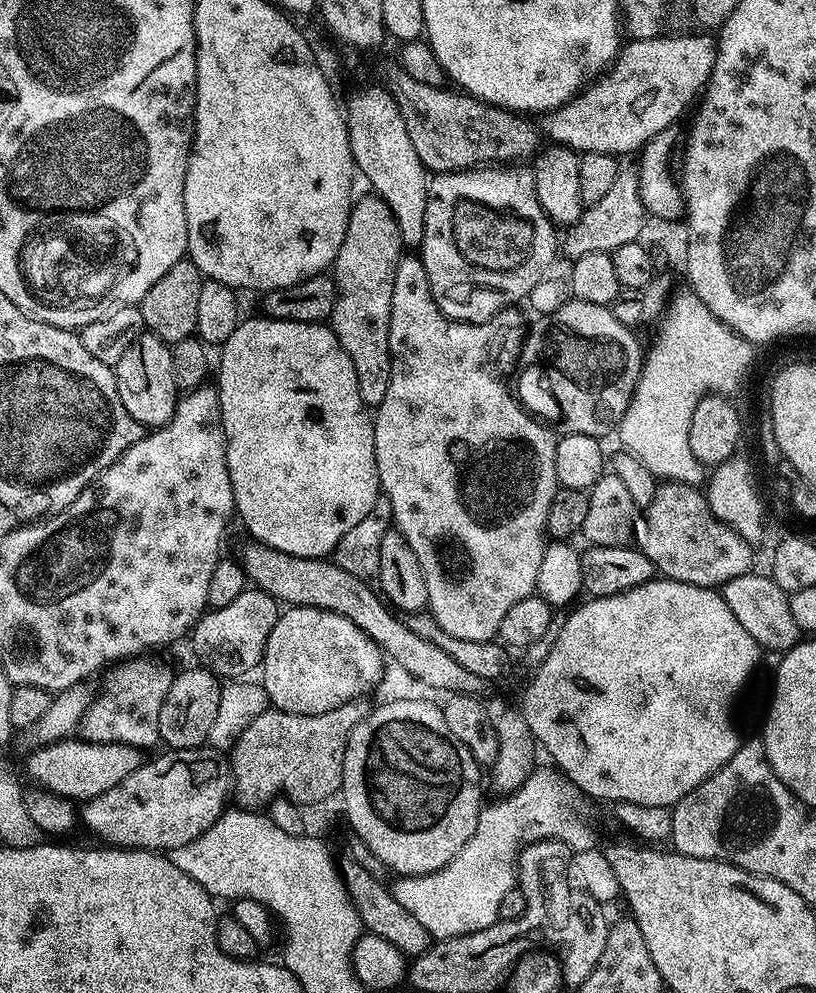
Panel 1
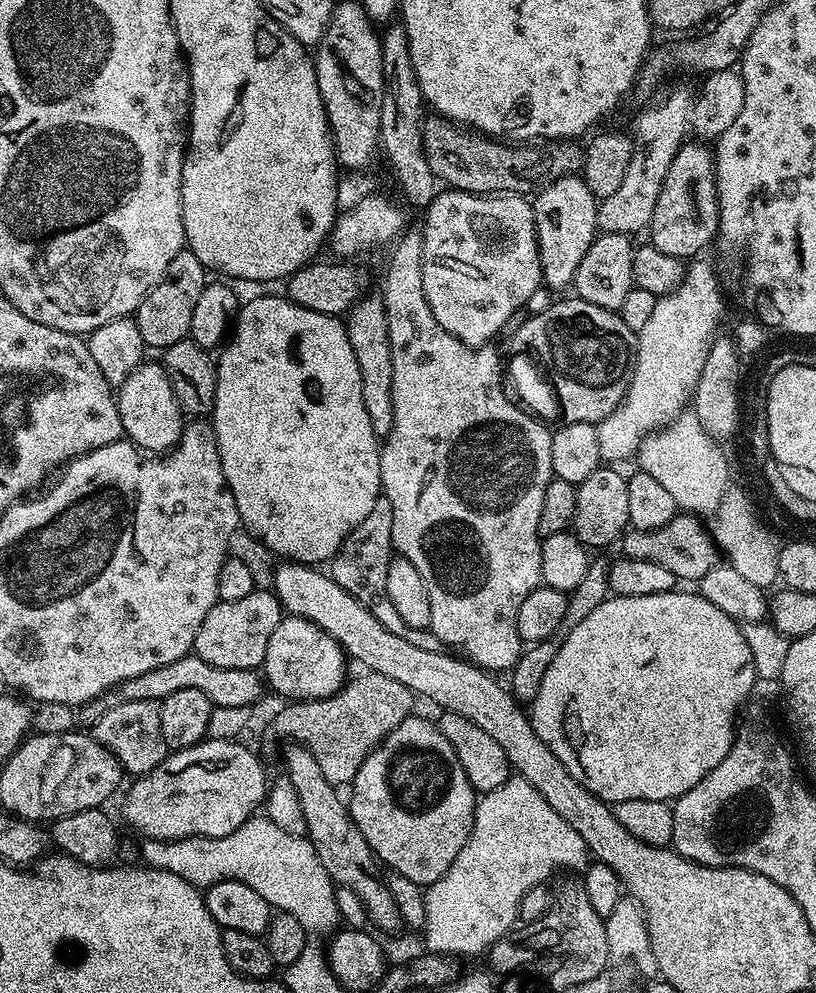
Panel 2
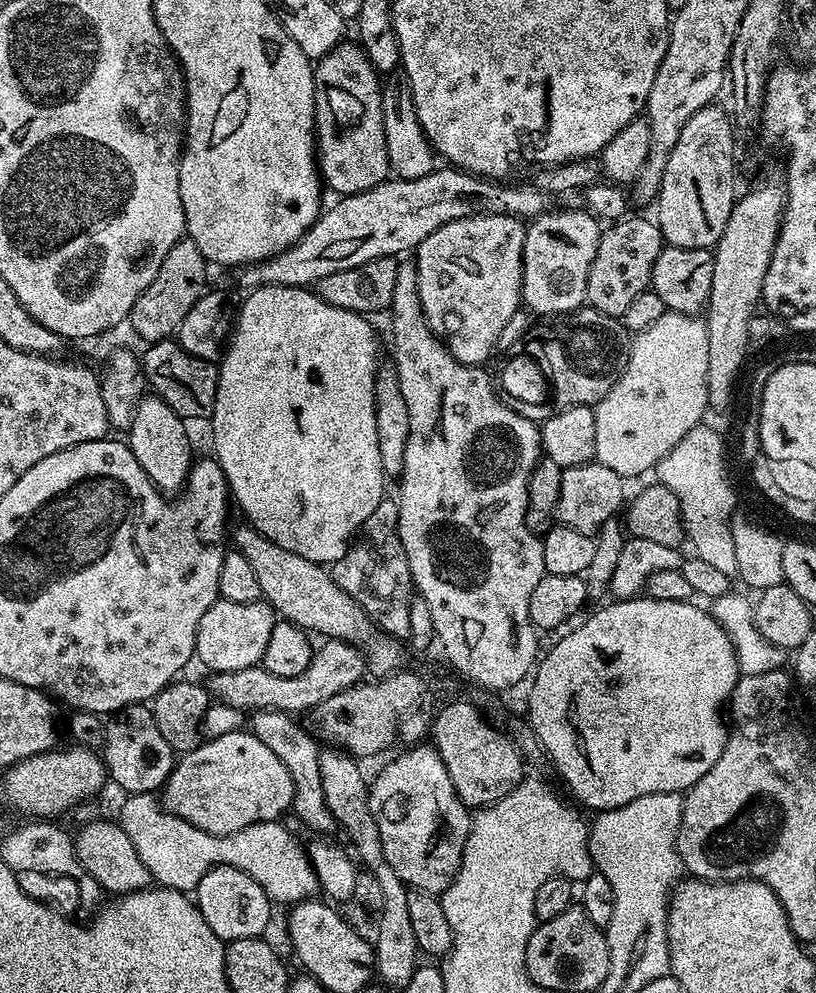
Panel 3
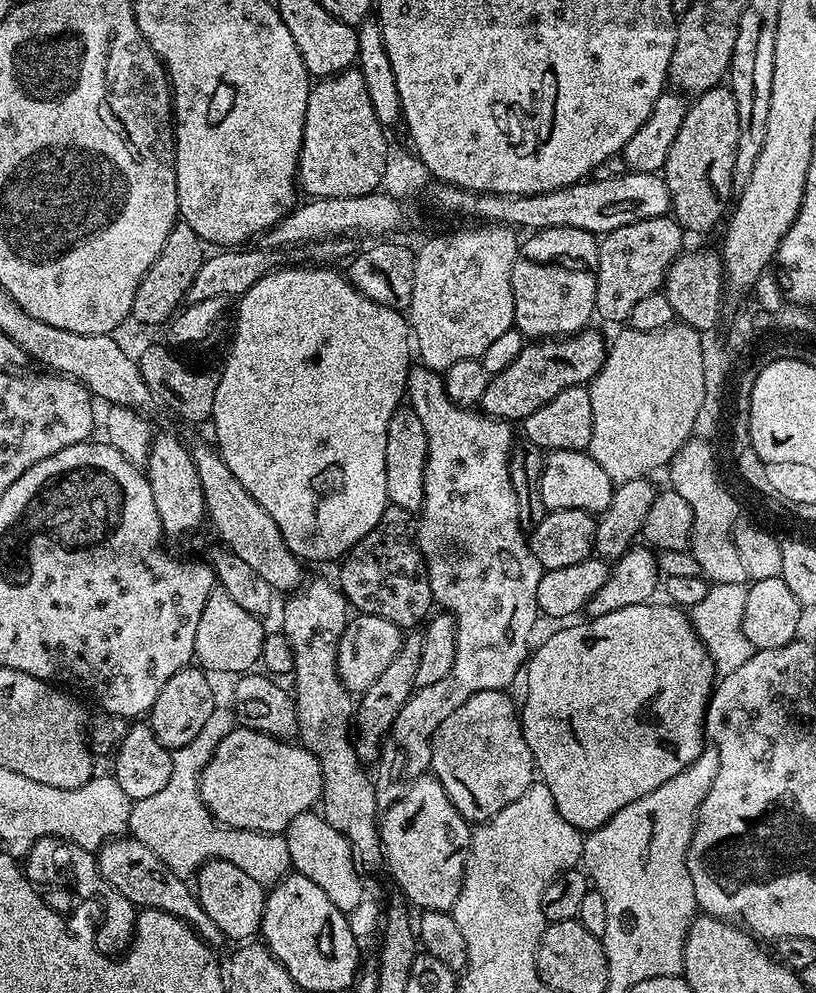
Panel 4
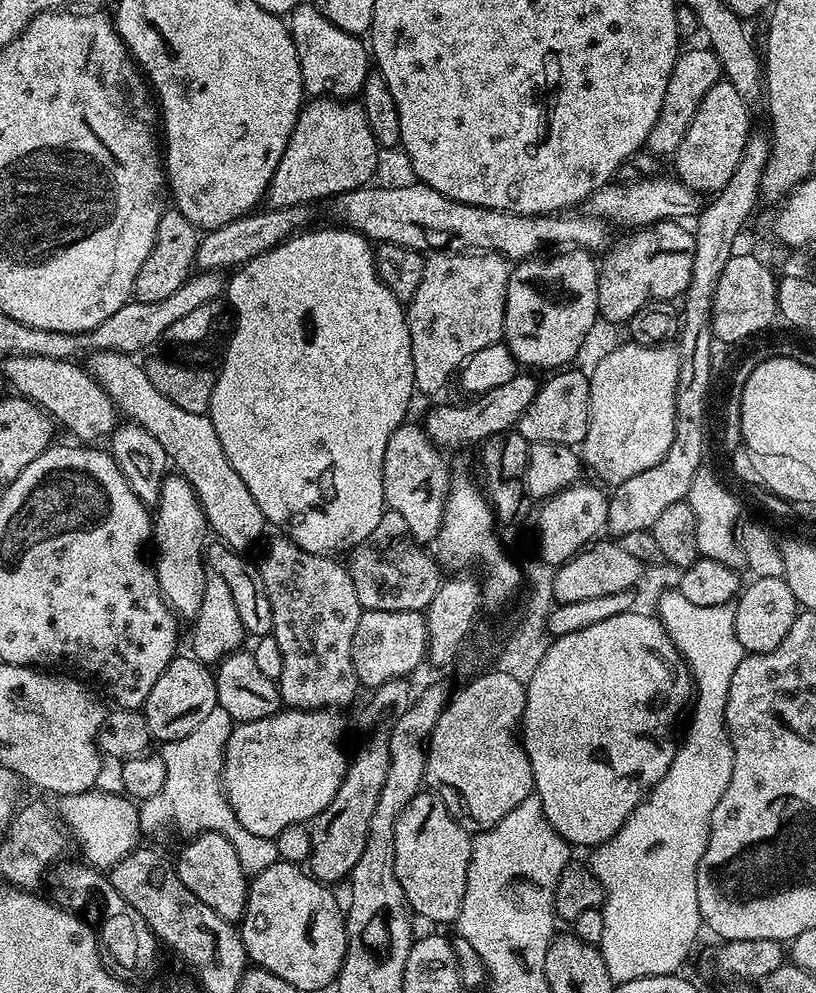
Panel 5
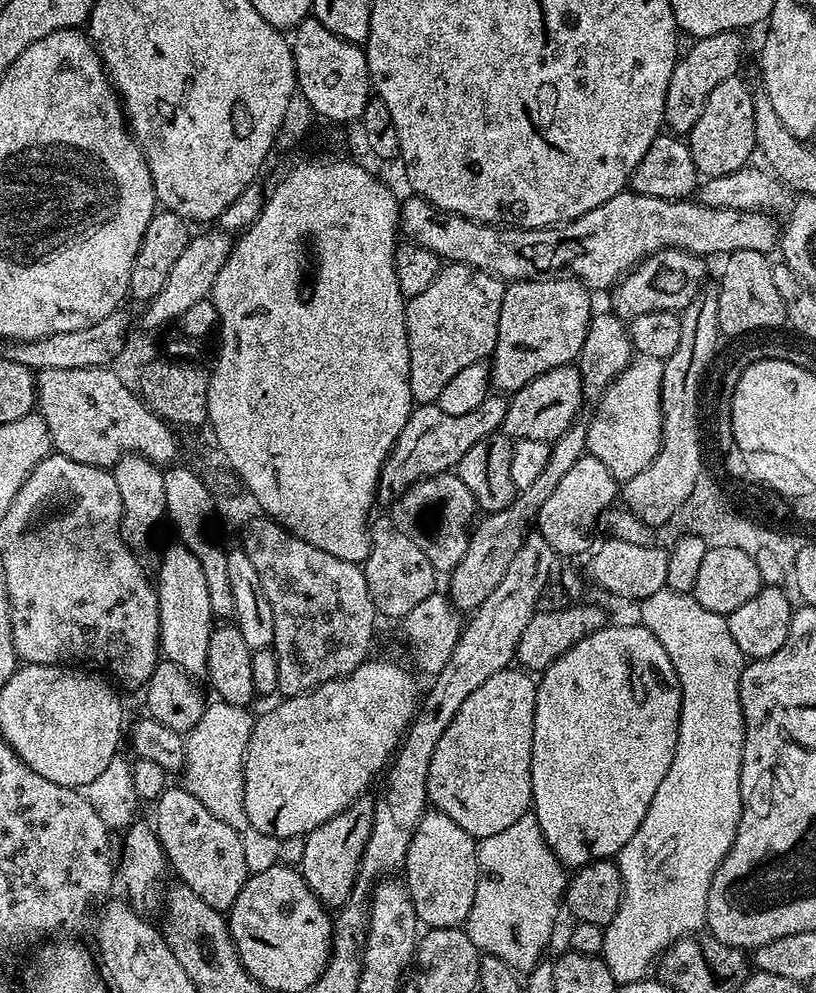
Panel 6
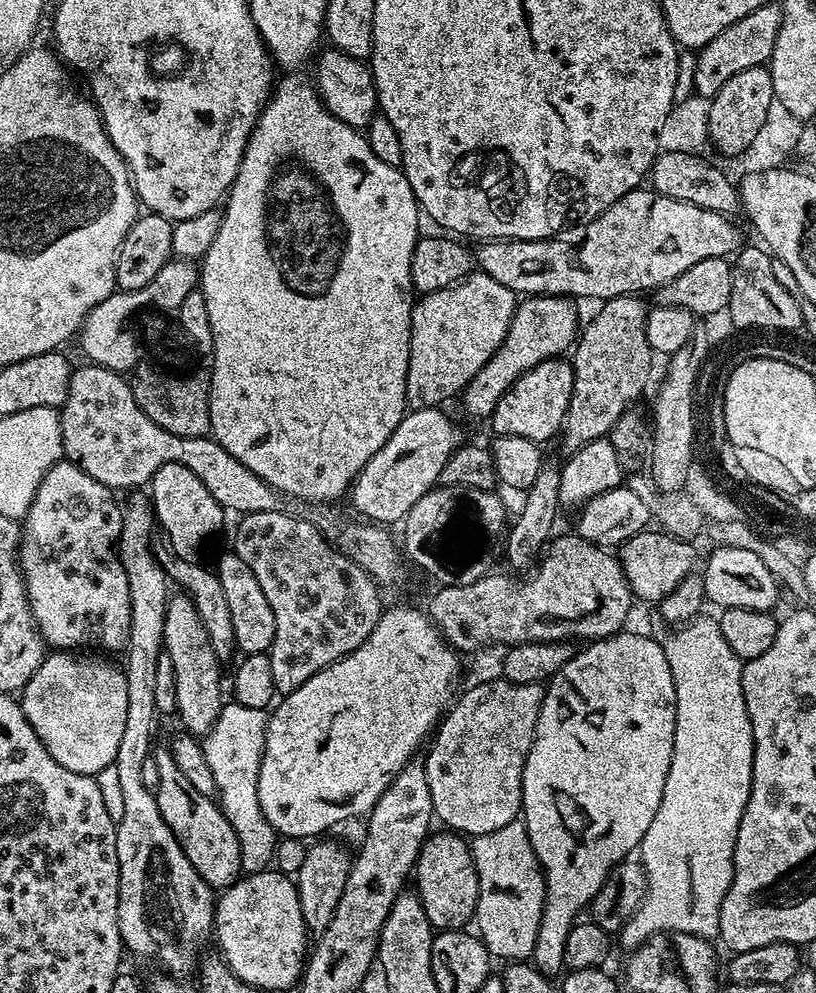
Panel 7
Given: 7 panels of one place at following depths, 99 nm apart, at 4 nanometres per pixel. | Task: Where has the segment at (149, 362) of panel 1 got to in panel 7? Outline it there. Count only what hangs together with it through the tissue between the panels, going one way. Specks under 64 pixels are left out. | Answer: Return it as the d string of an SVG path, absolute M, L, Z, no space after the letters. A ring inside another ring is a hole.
M172 594L168 597L164 651L170 654L170 666L174 666L175 715L180 716L179 727L197 738L202 738L214 726L222 707L222 699L220 700L222 660L214 654L214 646L210 646L210 634L206 634L206 626L202 626L202 618L198 618L198 610L192 597L187 594L181 596Z

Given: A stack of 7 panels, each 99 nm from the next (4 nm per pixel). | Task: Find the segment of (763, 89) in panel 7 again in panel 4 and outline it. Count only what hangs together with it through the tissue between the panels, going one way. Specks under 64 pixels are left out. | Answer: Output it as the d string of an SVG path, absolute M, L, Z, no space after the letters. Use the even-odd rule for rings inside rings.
M717 86L700 93L689 105L682 127L670 146L670 154L664 163L663 178L670 190L672 214L682 228L689 233L706 232L725 217L730 194L734 192L733 168L738 144L738 108L731 87Z

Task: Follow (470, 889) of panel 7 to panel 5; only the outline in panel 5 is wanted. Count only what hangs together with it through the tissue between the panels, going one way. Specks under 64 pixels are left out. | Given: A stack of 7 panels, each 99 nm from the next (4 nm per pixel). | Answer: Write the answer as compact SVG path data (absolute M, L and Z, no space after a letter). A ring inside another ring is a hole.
M421 790L415 798L405 806L396 820L394 830L394 870L398 874L398 882L402 882L402 890L408 899L413 913L424 920L433 920L436 924L451 925L460 916L462 898L468 885L468 867L472 857L472 836L446 810L446 806L431 790Z

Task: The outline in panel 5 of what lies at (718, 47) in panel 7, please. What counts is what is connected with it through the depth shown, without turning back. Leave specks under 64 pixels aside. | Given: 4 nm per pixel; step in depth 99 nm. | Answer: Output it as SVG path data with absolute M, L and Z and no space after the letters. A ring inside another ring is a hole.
M708 46L681 51L674 62L674 70L670 82L666 86L666 98L662 98L662 110L658 122L654 122L654 130L648 135L647 151L657 158L672 158L683 142L686 130L694 119L694 114L706 95L706 90L714 86L722 78L718 57Z

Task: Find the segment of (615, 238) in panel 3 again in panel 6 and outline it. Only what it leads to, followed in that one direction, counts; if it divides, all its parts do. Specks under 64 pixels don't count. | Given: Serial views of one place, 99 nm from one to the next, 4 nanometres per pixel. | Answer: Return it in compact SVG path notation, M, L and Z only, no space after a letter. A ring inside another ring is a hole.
M667 248L646 257L611 289L611 311L625 322L638 318L638 314L650 314L653 310L683 313L684 308L694 302L694 294L698 294L705 283L704 275L708 268L704 264L707 263L701 257L693 252L683 252L681 248Z

